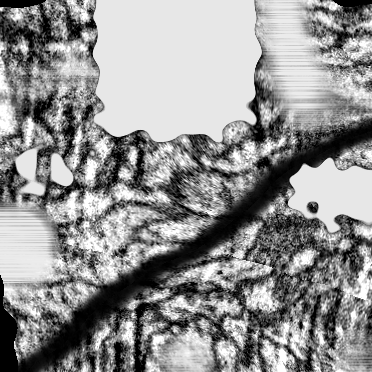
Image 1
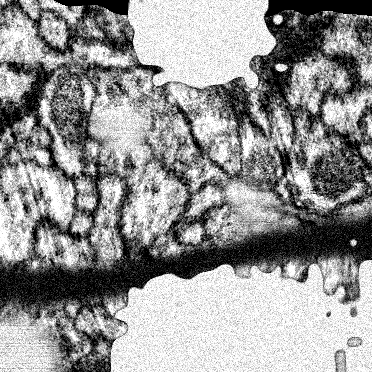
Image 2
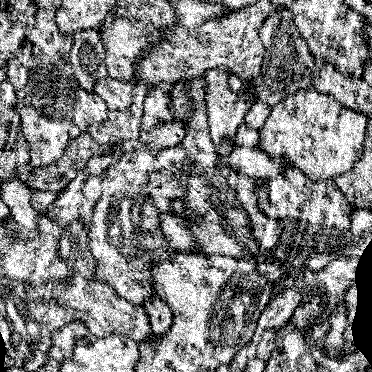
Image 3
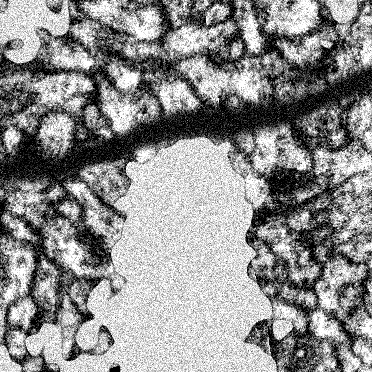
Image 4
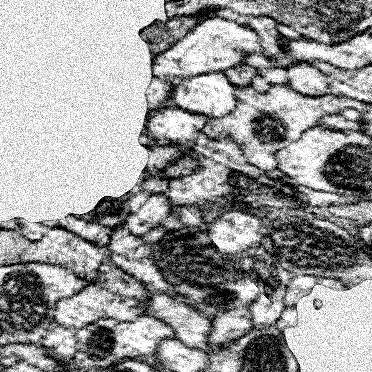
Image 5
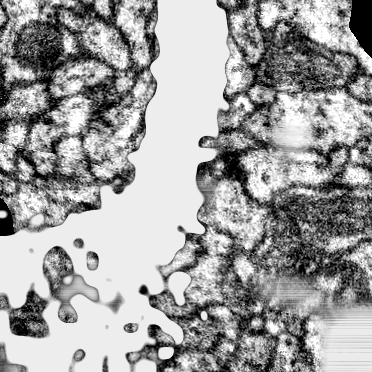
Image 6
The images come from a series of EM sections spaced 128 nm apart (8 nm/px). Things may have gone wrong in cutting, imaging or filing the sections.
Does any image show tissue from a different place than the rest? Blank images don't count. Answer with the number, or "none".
5

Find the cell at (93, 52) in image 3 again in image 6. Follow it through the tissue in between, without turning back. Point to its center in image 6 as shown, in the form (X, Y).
(103, 5)

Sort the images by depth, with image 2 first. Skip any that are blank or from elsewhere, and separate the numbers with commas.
2, 3, 6, 1, 4

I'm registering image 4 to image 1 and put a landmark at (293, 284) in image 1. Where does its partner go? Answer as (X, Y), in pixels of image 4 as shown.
(80, 240)

